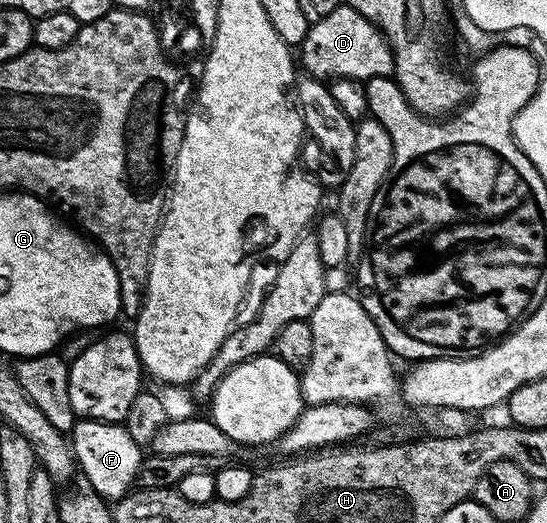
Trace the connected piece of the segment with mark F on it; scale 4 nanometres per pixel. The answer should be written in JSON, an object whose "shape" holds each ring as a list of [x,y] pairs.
{"shape":[[[78,419],[72,430],[72,446],[74,462],[81,478],[89,483],[101,499],[121,501],[135,490],[144,447],[132,439],[126,426],[95,419]]]}

